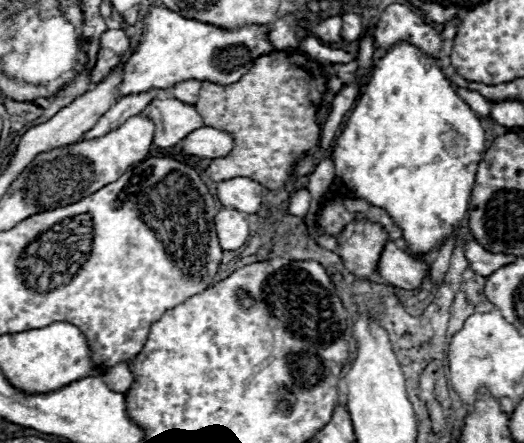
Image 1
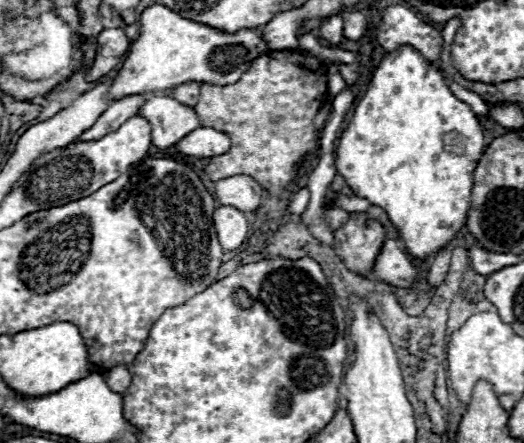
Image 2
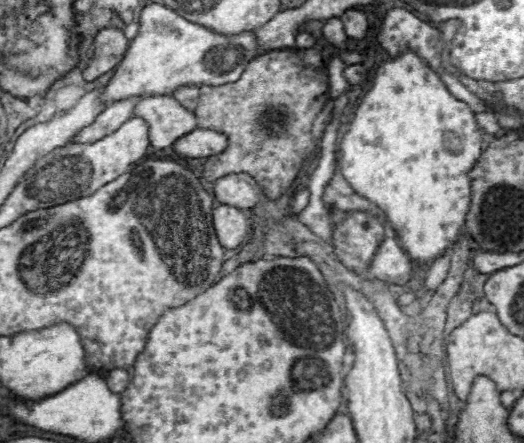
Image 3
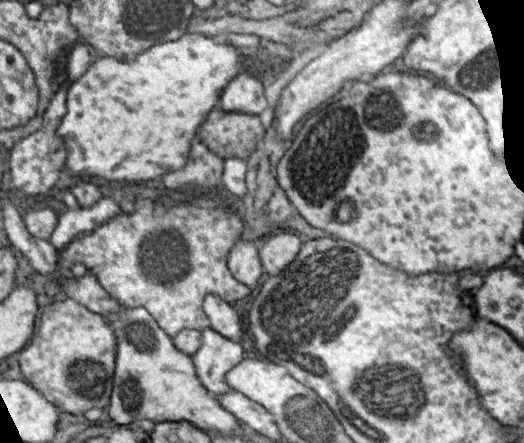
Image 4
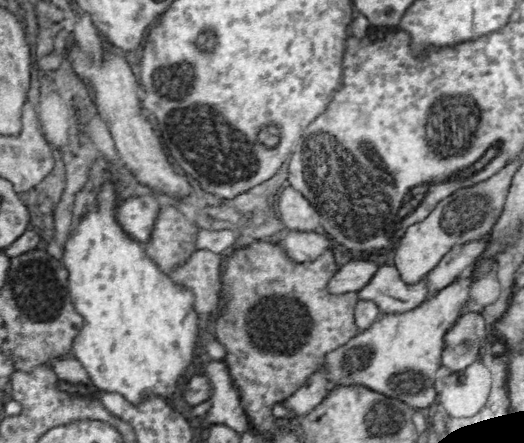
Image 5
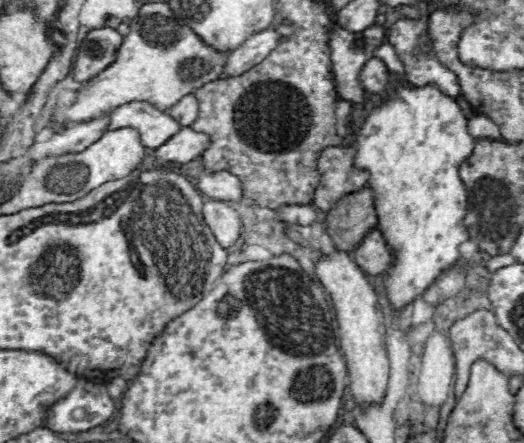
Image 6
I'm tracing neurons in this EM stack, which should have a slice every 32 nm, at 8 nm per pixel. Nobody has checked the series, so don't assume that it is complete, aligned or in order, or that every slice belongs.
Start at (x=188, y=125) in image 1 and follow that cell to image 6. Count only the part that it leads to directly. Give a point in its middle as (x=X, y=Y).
(x=154, y=127)

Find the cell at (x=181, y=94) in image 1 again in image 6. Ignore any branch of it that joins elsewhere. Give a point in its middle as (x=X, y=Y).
(x=186, y=111)

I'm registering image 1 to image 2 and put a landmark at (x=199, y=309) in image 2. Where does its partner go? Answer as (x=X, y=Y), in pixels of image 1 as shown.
(x=199, y=309)

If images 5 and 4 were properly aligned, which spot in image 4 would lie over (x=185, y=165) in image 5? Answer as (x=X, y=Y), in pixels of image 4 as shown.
(x=303, y=135)

